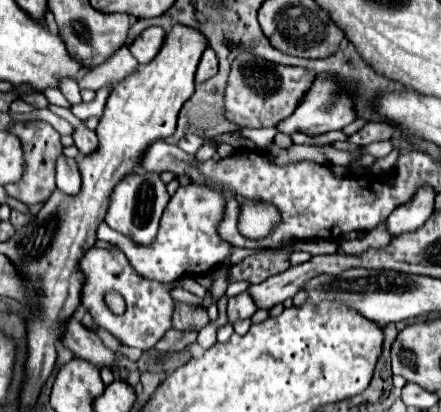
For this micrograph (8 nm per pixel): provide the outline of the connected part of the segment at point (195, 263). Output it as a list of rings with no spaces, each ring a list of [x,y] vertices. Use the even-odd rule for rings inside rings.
[[[188,184],[176,190],[176,194],[170,198],[164,216],[160,220],[160,230],[156,236],[156,242],[152,246],[140,246],[122,236],[120,232],[112,230],[106,222],[98,228],[98,240],[106,240],[116,244],[126,258],[130,260],[132,268],[150,280],[158,282],[172,282],[182,276],[200,276],[208,274],[212,268],[216,268],[226,256],[232,254],[232,246],[224,242],[218,234],[218,222],[222,220],[224,212],[224,200],[208,186]]]

